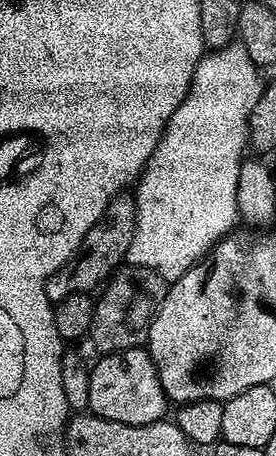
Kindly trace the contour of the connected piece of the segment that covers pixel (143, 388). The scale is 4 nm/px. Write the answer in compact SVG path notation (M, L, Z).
M146 349L118 350L112 354L104 354L98 359L100 362L90 367L89 396L87 410L101 416L105 420L117 420L121 424L153 424L164 421L163 414L169 409L167 393L161 388L161 380L157 376L157 368L153 364L151 355Z

